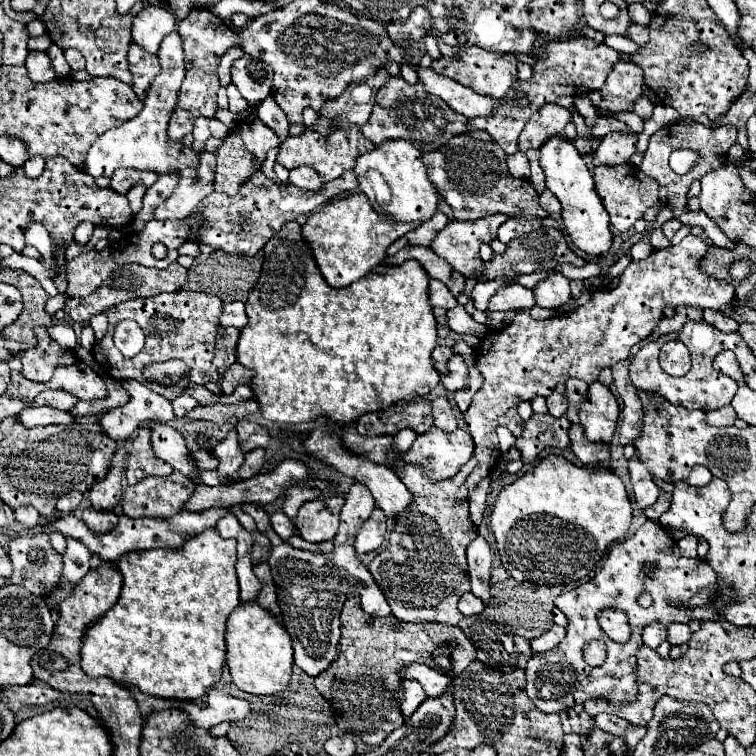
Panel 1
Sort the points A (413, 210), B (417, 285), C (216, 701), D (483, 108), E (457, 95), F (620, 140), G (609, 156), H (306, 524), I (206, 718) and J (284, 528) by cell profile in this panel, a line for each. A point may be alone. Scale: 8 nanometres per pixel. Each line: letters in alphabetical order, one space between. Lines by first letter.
A
B
C I
D E
F G
H
J

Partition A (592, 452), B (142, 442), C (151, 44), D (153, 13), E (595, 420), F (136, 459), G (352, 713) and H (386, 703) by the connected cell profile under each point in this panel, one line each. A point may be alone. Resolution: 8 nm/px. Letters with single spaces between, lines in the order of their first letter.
A
B F
C D
E
G H

